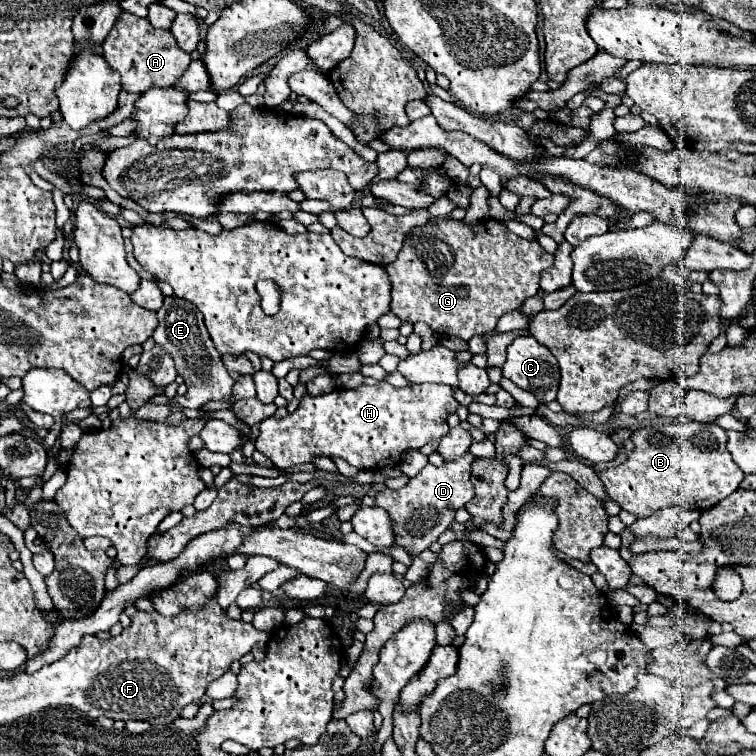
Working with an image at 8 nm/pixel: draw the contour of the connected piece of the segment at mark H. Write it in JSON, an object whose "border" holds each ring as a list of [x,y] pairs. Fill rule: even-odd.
{"border":[[[387,382],[375,386],[357,386],[357,388],[335,388],[329,394],[321,396],[303,396],[299,408],[285,418],[267,418],[261,422],[261,432],[255,438],[255,446],[263,452],[277,468],[291,468],[303,462],[311,462],[315,456],[345,458],[357,470],[377,470],[385,466],[397,466],[405,450],[421,448],[429,440],[439,440],[447,430],[447,416],[455,412],[459,402],[453,396],[453,390],[441,384],[407,384],[405,388],[393,388]]]}

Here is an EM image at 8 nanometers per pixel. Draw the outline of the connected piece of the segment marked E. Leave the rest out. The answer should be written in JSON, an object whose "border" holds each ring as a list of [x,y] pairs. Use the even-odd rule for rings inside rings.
{"border":[[[173,296],[173,298],[165,298],[163,308],[157,312],[157,318],[159,318],[159,326],[155,328],[153,338],[173,356],[177,372],[185,378],[185,384],[189,388],[185,400],[175,400],[175,404],[185,408],[199,408],[209,400],[229,400],[233,378],[229,376],[227,368],[223,366],[221,354],[217,352],[213,340],[209,338],[201,312],[191,302]]]}

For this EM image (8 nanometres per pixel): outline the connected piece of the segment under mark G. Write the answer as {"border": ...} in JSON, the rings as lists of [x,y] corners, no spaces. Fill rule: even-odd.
{"border":[[[483,220],[481,224],[435,222],[413,228],[403,242],[395,262],[385,270],[393,284],[391,312],[403,322],[425,322],[437,334],[469,340],[475,334],[489,334],[499,318],[517,310],[527,298],[539,292],[539,274],[553,264],[553,254],[545,252],[537,240],[525,240],[507,230],[503,222]]]}

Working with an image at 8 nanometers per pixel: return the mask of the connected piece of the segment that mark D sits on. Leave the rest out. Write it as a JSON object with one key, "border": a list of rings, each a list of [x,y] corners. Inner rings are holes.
{"border":[[[465,452],[457,460],[449,460],[443,466],[427,464],[401,490],[381,490],[375,496],[377,506],[387,510],[393,522],[393,532],[395,532],[393,546],[405,548],[411,556],[419,556],[433,542],[437,542],[437,538],[453,524],[457,508],[465,506],[465,502],[473,498],[473,488],[469,480],[473,460],[475,456],[471,452]]]}

